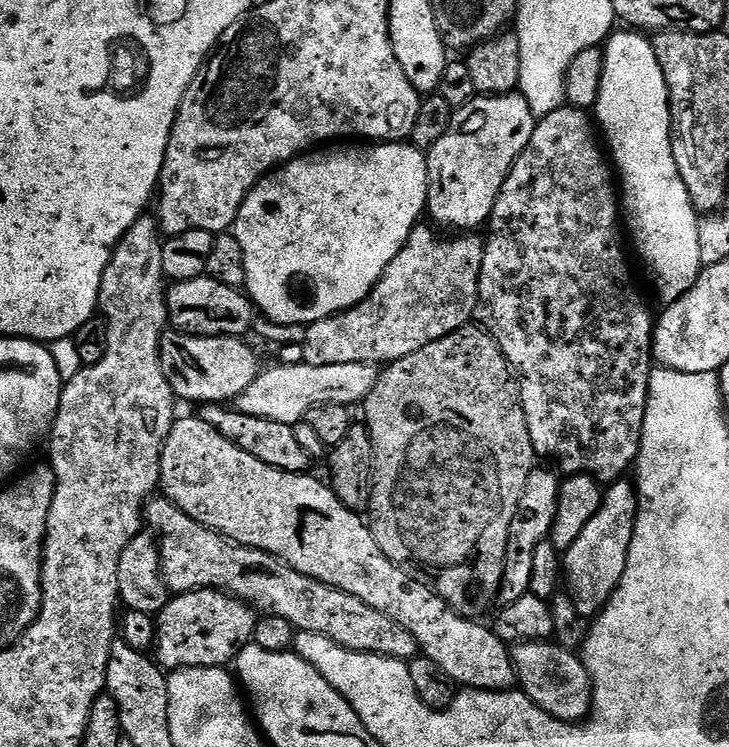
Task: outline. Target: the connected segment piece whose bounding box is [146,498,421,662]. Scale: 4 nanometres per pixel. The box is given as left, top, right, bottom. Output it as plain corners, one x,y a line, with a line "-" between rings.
163,498
149,500
146,505
146,520
151,531
158,537
160,572
173,593
217,588
220,592
227,592
236,599
243,600
245,604
251,604
257,613
286,618
286,622
293,624
299,631
322,634
335,644
355,652
373,652
379,656
389,656
405,662
411,662
421,655
414,634
410,634
406,626
398,626
394,618
374,610
374,606
366,606
362,598
354,598
354,594
346,594
342,590
330,587
329,584
303,576
298,570
294,570
289,564
283,564
269,552
257,548
241,548
233,544
225,536
219,536
214,530
194,522
190,514
182,514
182,510
178,510
178,506
174,506
169,500

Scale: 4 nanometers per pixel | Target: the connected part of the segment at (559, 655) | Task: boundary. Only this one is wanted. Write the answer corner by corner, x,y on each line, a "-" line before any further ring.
517,643
511,649
516,679
525,697
535,702
543,715
554,720
583,721
592,711
592,680
577,653
575,656
554,643

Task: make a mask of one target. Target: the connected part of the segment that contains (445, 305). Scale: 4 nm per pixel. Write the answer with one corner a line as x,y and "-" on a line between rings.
421,222
410,234
402,250
386,266
382,278
372,287
372,293
352,308
307,325
303,329
304,363
310,366
342,366
346,362
387,366
394,360
422,350
438,338
446,338
454,330
465,327
477,315
480,300
480,271
485,241
476,234
456,234
453,240
443,240
435,227

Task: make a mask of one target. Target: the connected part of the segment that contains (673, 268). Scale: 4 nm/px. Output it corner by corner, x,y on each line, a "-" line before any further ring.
636,30
623,31
613,31
603,45
602,90
598,90
594,120
622,185
622,208
626,213
627,231
628,228
632,231
631,247
632,244
636,247
645,266
656,275
656,288
661,298
671,302
682,298
696,285
705,267
700,249
700,220
686,190
686,182
682,182
678,174
678,162
674,162
672,107
662,66
658,66
658,54
654,54
654,46
647,35

